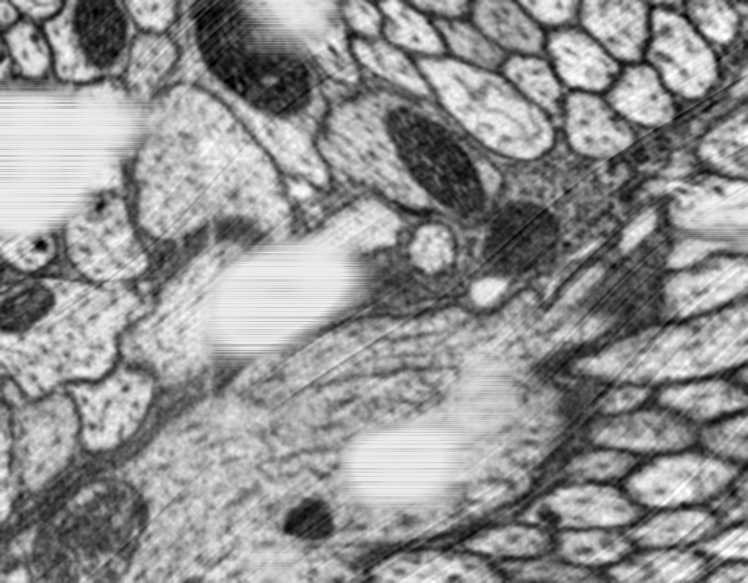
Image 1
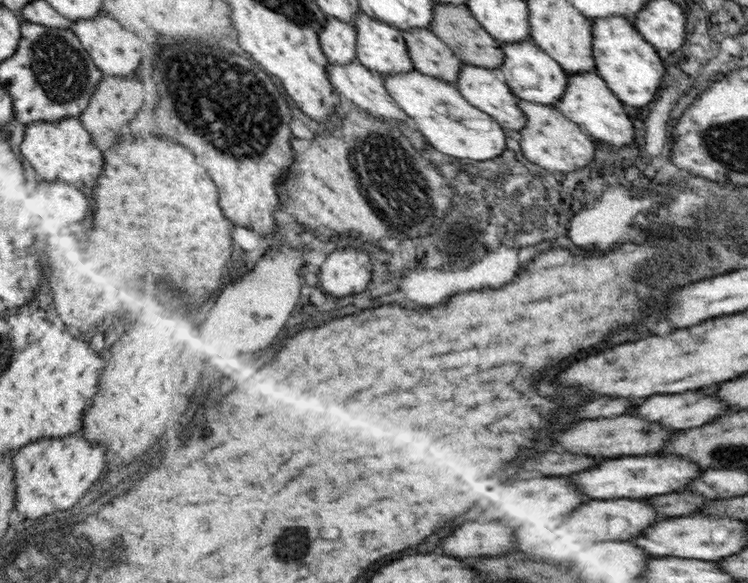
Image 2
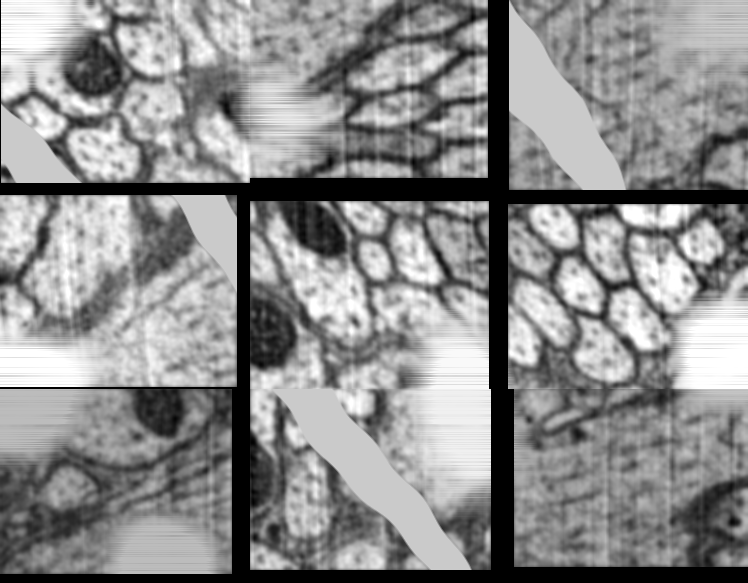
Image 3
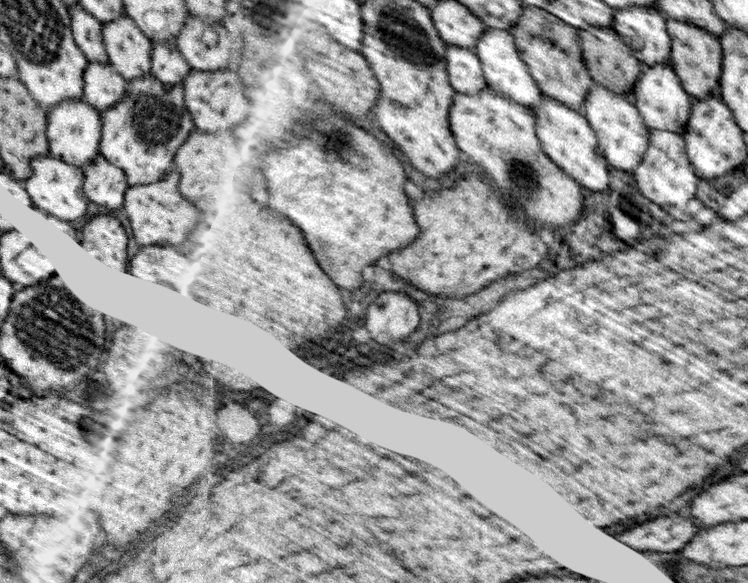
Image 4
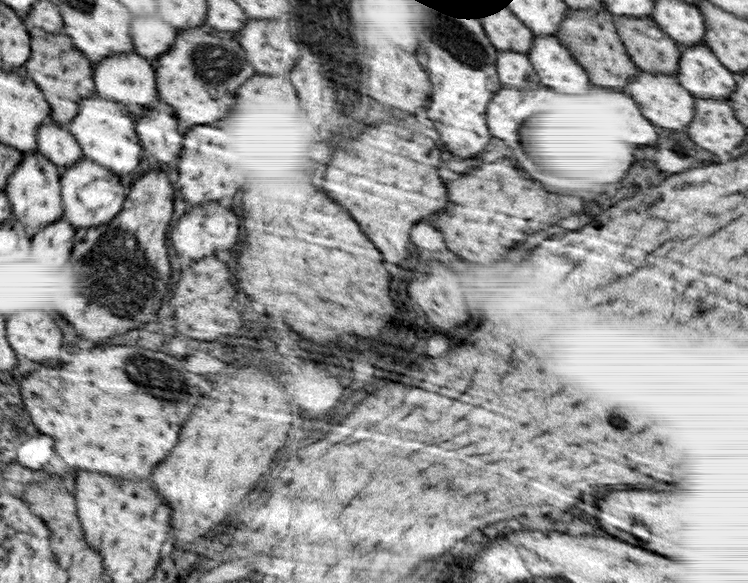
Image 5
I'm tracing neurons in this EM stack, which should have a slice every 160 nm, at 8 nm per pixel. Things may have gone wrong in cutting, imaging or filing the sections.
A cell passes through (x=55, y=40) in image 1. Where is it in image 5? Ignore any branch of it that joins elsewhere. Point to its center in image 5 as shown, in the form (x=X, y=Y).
(x=198, y=74)

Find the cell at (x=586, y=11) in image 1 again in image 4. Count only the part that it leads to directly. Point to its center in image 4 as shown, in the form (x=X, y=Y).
(x=699, y=56)

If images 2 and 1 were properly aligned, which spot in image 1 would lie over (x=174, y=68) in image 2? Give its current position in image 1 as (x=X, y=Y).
(x=210, y=37)

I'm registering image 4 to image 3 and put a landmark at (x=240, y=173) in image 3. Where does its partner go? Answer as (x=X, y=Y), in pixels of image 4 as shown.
(x=290, y=195)

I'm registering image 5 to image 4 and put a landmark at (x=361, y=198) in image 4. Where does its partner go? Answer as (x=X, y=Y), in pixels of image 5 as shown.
(x=396, y=161)

